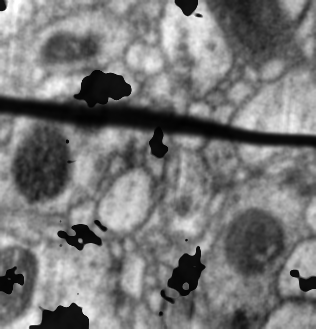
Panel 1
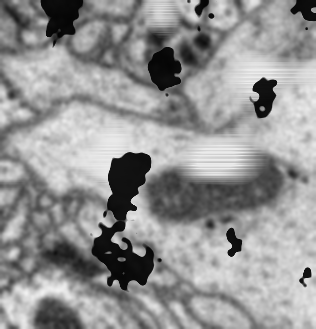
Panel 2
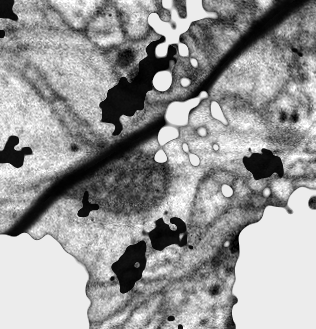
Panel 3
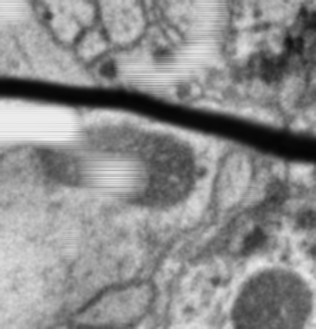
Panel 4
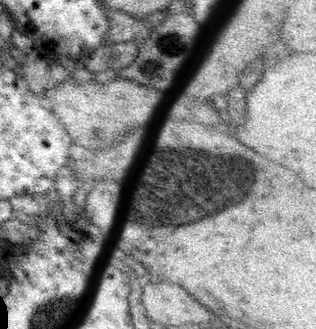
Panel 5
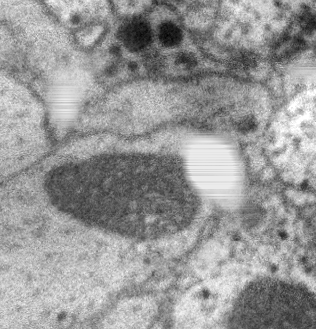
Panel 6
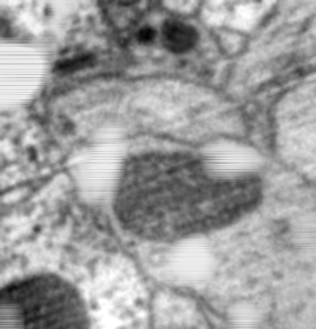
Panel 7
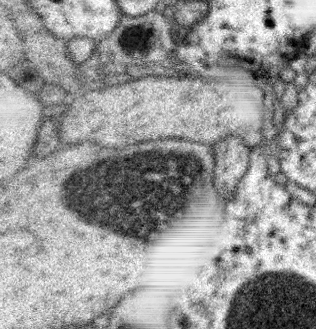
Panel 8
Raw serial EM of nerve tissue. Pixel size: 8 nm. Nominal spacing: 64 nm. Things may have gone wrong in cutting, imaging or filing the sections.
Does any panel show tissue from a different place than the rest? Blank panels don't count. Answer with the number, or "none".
1

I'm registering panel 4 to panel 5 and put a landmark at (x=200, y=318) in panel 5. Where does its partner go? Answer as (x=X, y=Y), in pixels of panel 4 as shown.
(x=93, y=322)

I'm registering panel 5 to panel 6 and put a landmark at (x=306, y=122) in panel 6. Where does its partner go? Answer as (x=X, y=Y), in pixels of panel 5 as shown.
(x=21, y=127)

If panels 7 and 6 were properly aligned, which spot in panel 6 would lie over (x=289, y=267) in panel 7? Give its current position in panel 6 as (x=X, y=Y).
(x=26, y=267)

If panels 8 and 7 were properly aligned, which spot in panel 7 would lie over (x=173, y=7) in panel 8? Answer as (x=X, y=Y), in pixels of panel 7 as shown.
(x=142, y=7)

